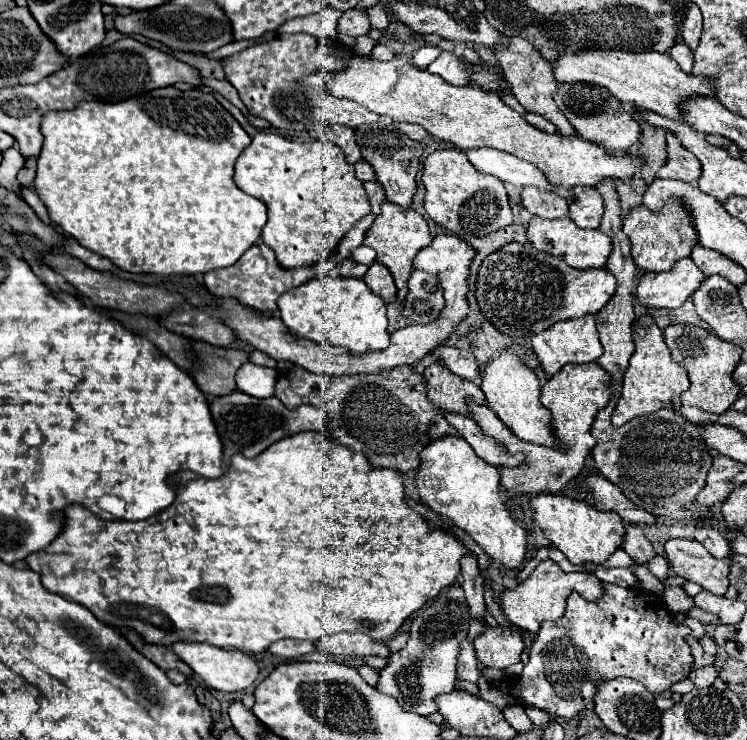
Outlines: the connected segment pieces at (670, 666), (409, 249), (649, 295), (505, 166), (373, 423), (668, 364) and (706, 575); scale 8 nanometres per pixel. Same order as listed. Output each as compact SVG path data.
M604 583L604 595L596 601L586 601L574 591L568 597L568 607L560 621L542 621L540 631L530 645L530 663L526 663L520 679L494 681L482 675L478 679L480 697L488 703L494 703L498 709L522 703L524 707L536 707L550 715L572 719L594 701L596 687L600 683L616 677L630 677L642 683L654 695L664 693L690 673L692 655L690 645L686 643L688 635L690 627L678 625L674 621L674 615L660 595L648 593L644 589L624 589L614 583Z
M388 201L382 203L382 213L374 219L372 227L366 233L364 243L378 253L376 261L386 265L388 271L392 273L394 283L398 287L398 301L400 303L404 303L406 293L408 293L408 279L410 279L410 273L412 273L412 261L414 261L414 257L420 249L430 245L430 241L432 241L430 229L428 229L428 225L426 225L426 221L422 219L420 213L416 213L414 209L402 211L398 205L392 205Z
M690 257L680 259L670 271L644 273L636 297L646 307L678 309L702 285L706 275L694 265Z
M480 147L480 149L468 149L466 157L480 173L494 175L502 183L512 183L512 185L522 185L522 187L534 185L540 189L556 191L556 187L550 185L546 181L546 177L532 163L522 161L518 157L512 157L510 153Z
M304 367L282 371L274 395L288 407L316 405L326 413L328 429L336 441L360 451L374 467L394 467L400 473L420 465L420 449L444 435L458 435L448 425L442 409L426 397L426 383L412 367L396 367L376 375L320 375Z
M642 315L636 323L632 323L632 339L634 339L634 353L630 357L630 365L624 373L624 389L620 395L620 401L612 413L612 423L624 425L634 417L640 415L648 415L654 413L658 409L674 409L678 411L680 405L680 395L688 389L688 373L682 365L678 365L676 361L672 361L670 357L670 349L664 343L662 331L658 329L658 325L654 323L654 319L650 315Z
M670 539L664 547L668 563L678 577L694 581L714 595L726 593L730 559L712 557L704 545L694 539Z

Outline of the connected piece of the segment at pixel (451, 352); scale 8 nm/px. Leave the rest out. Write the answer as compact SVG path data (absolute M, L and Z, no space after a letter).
M442 345L440 349L434 351L434 355L438 357L440 363L444 363L452 373L464 377L464 379L478 379L480 377L480 369L478 363L474 359L472 353L468 351L460 351L448 345Z

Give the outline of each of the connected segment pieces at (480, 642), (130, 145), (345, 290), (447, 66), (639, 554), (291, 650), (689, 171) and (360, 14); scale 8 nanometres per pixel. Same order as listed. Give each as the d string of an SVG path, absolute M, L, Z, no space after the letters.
M488 627L474 641L478 661L502 671L520 661L524 647L524 635L514 627Z
M174 87L156 89L152 93L126 99L120 103L104 103L104 101L82 101L76 109L68 113L46 113L42 117L42 135L44 145L38 155L38 173L34 179L34 187L38 197L44 201L50 217L54 223L58 223L68 235L72 235L82 247L108 257L114 265L118 265L124 271L130 273L150 273L160 277L170 275L196 275L196 273L208 273L212 269L230 267L236 263L246 249L250 249L266 223L266 205L244 191L240 191L232 179L232 167L238 155L246 149L250 143L250 135L240 127L240 123L214 99L212 93L202 89L190 89L190 91L178 91Z
M316 277L300 287L282 293L278 301L280 319L294 335L320 343L344 345L354 353L384 349L388 345L386 303L372 293L362 279L354 277Z
M440 53L428 71L440 75L450 85L468 85L468 67L454 53Z
M628 525L626 527L626 539L624 539L624 545L622 549L632 555L636 559L638 565L644 565L650 557L654 557L654 547L652 543L648 541L648 537L644 535L644 531L636 525Z
M280 639L270 645L268 649L272 655L282 657L282 659L294 659L294 657L304 657L312 651L316 651L316 645L310 641L298 641L298 639Z
M666 133L666 149L668 149L668 159L664 167L656 173L656 177L694 183L702 173L702 165L696 159L696 155L688 153L688 149L684 149L676 139L672 139L672 133Z
M348 9L338 19L340 35L360 37L360 35L366 35L368 31L370 31L370 21L368 21L368 13L364 9Z

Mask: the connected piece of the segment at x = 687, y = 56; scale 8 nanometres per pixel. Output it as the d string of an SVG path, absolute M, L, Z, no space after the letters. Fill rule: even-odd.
M678 41L674 47L670 47L670 49L668 49L668 55L680 65L680 69L682 69L684 73L690 73L690 71L692 71L694 55L692 55L692 51L690 51L682 41Z

